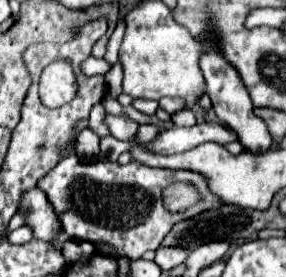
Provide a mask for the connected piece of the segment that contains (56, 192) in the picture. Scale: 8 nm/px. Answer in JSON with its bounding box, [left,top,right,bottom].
[38,154,220,260]

